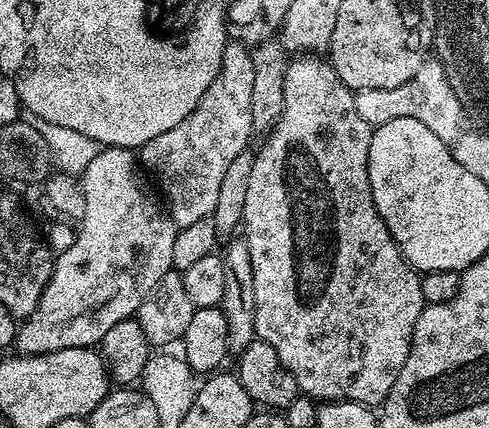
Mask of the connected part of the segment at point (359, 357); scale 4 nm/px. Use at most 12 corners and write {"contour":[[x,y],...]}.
{"contour":[[328,60],[286,64],[243,239],[255,331],[383,405],[426,307]]}

